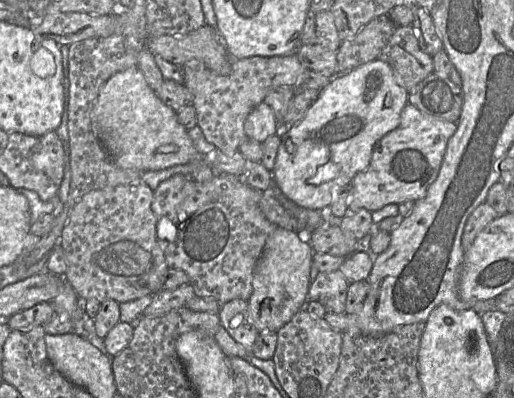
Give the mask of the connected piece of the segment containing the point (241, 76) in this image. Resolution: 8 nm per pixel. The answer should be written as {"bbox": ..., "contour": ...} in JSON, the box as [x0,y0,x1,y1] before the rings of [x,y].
{"bbox":[183,55,307,156],"contour":[[[297,55],[235,59],[229,75],[218,75],[204,65],[183,68],[184,85],[192,95],[191,105],[197,115],[197,126],[207,142],[232,156],[245,138],[244,123],[252,110],[264,101],[268,92],[279,86],[301,86],[301,77],[307,70]]]}

